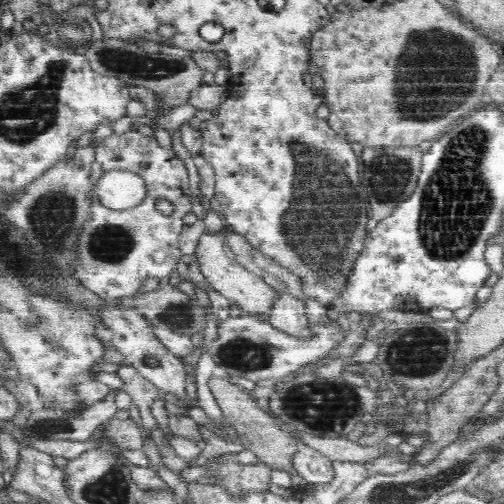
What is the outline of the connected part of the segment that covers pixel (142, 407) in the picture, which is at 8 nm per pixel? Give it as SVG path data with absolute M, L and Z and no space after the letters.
M122 364L116 374L124 381L124 391L132 397L132 403L140 410L141 429L146 433L155 430L157 421L151 414L151 406L153 401L161 396L161 391L152 382L143 378L132 366Z

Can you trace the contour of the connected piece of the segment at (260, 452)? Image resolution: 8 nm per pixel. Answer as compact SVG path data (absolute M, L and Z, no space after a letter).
M212 378L209 381L211 394L217 399L217 404L221 407L223 416L228 423L237 431L241 445L258 457L258 462L263 462L266 466L276 470L285 470L291 476L293 487L304 487L307 482L302 475L296 473L292 465L293 457L305 446L292 438L291 434L280 428L279 421L273 416L269 416L257 407L254 398L227 379Z

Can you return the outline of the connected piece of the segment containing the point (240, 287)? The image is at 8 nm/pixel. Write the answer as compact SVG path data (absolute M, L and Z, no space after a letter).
M221 229L216 233L206 231L199 238L194 256L196 256L200 272L205 280L211 284L211 288L223 294L228 300L235 302L243 314L257 315L269 313L272 304L278 300L278 293L264 282L263 278L248 272L234 256L226 242L226 235Z

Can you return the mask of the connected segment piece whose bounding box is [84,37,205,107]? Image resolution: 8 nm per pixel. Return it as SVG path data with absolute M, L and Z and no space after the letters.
M100 38L85 52L92 70L102 76L117 78L127 85L138 86L159 93L167 107L177 107L188 102L190 92L202 85L204 69L192 57L184 56L170 60L164 53L150 53L135 44L118 38Z

